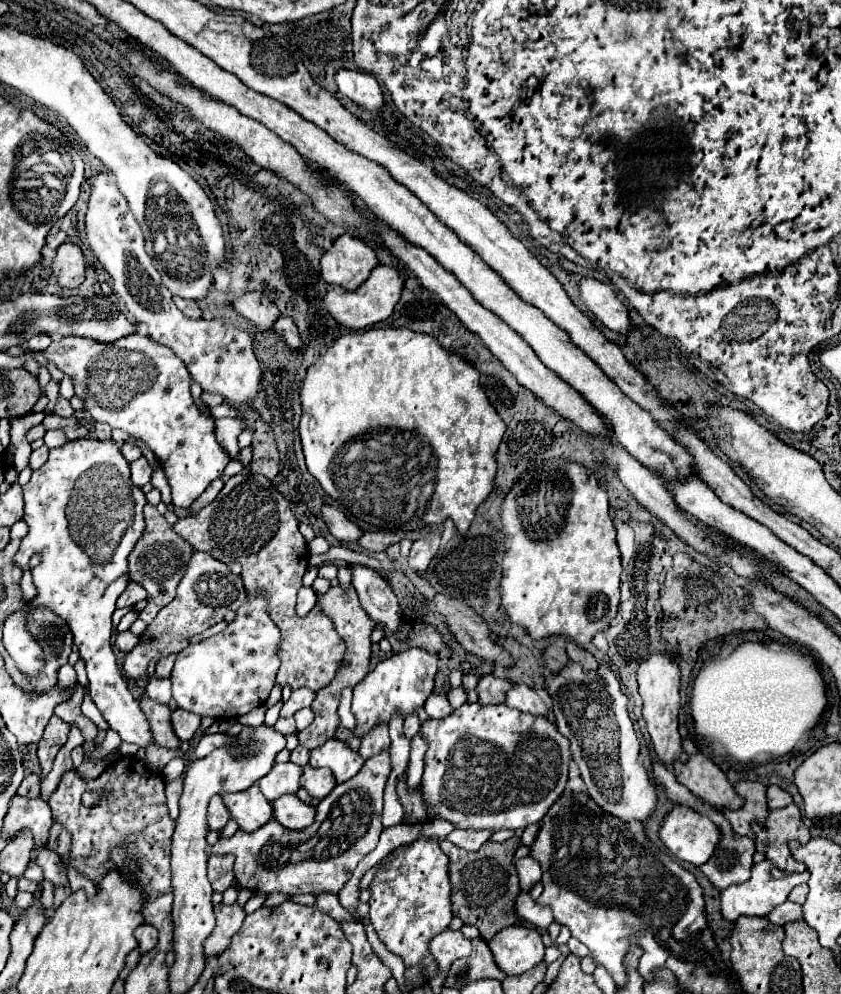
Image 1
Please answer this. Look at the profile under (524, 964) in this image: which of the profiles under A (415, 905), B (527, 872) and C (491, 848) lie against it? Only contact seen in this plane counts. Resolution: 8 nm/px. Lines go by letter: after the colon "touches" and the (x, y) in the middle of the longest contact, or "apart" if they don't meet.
A: apart
B: apart
C: touches (500, 930)

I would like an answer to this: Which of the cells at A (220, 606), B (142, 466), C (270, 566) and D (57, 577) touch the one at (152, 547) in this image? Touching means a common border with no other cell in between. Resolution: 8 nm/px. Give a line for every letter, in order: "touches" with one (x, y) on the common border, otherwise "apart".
A: touches (176, 589)
B: apart
C: touches (182, 537)
D: touches (137, 541)

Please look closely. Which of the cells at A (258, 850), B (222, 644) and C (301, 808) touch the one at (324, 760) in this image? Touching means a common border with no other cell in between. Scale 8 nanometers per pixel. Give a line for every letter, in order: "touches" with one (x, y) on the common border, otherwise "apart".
A: touches (354, 776)
B: apart
C: apart

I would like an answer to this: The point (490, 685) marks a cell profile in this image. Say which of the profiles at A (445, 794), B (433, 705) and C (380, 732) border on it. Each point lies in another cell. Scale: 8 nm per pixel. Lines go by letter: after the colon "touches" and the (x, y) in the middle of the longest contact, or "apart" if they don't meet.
A: touches (489, 703)
B: apart
C: apart

